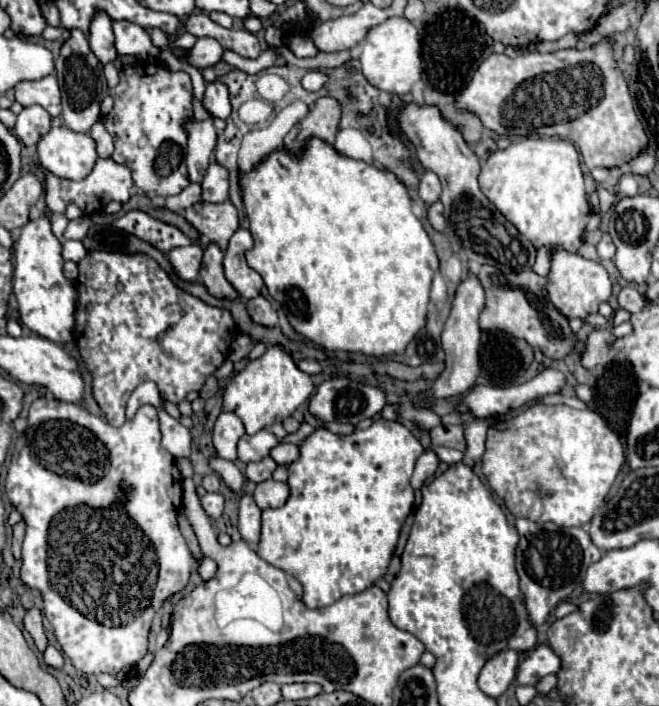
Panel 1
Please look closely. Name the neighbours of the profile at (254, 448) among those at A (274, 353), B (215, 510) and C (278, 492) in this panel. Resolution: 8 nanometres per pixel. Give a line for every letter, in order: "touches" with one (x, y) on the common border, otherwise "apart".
A: touches (256, 432)
B: apart
C: apart

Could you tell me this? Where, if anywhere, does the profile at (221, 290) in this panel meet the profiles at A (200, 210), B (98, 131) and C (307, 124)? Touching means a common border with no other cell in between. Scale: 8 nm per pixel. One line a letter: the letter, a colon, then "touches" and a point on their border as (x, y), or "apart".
A: touches (216, 245)
B: apart
C: apart

